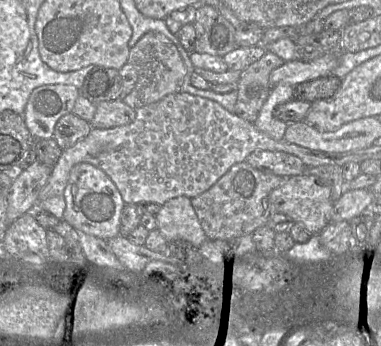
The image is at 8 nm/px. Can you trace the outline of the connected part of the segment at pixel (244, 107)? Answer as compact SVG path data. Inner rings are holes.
M266 51L259 60L241 72L237 83L236 115L251 123L257 119L259 111L272 89L269 75L272 70L283 63L283 59L276 54Z

